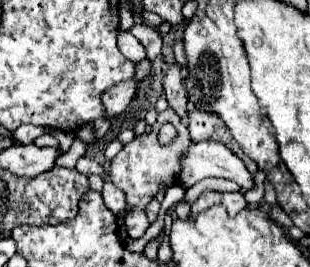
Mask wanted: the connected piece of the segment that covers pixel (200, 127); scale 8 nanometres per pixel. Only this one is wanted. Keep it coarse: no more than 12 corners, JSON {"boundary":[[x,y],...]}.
{"boundary":[[203,110],[189,114],[191,140],[217,140],[231,148],[251,174],[257,166],[243,154],[219,116]]}

